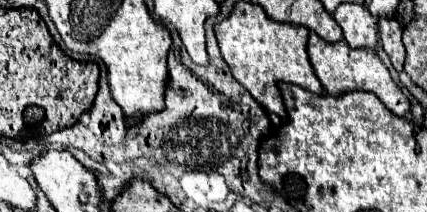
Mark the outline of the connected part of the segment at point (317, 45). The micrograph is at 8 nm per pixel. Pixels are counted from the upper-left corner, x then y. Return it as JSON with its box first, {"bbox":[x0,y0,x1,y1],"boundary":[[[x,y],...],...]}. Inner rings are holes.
{"bbox":[308,32,410,116],"boundary":[[[310,32],[308,56],[310,56],[310,64],[312,64],[320,84],[324,86],[324,90],[328,94],[336,96],[336,94],[350,92],[350,90],[368,90],[368,92],[374,92],[398,116],[404,116],[410,110],[408,98],[402,94],[398,84],[392,80],[388,68],[382,64],[382,60],[372,50],[350,48],[346,40],[330,44],[330,42],[324,42],[322,38],[318,38],[318,34]]]}

